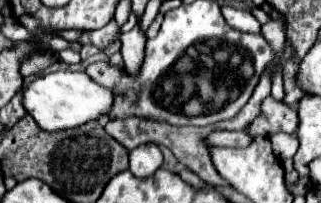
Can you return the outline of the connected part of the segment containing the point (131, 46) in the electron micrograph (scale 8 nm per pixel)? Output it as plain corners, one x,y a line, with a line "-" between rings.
138,25
130,31
130,33
122,33
120,37
122,41
122,57
124,57
124,67
128,69
130,75
138,73
138,69
142,67
142,61
144,61
144,43
146,43
146,37
140,33

